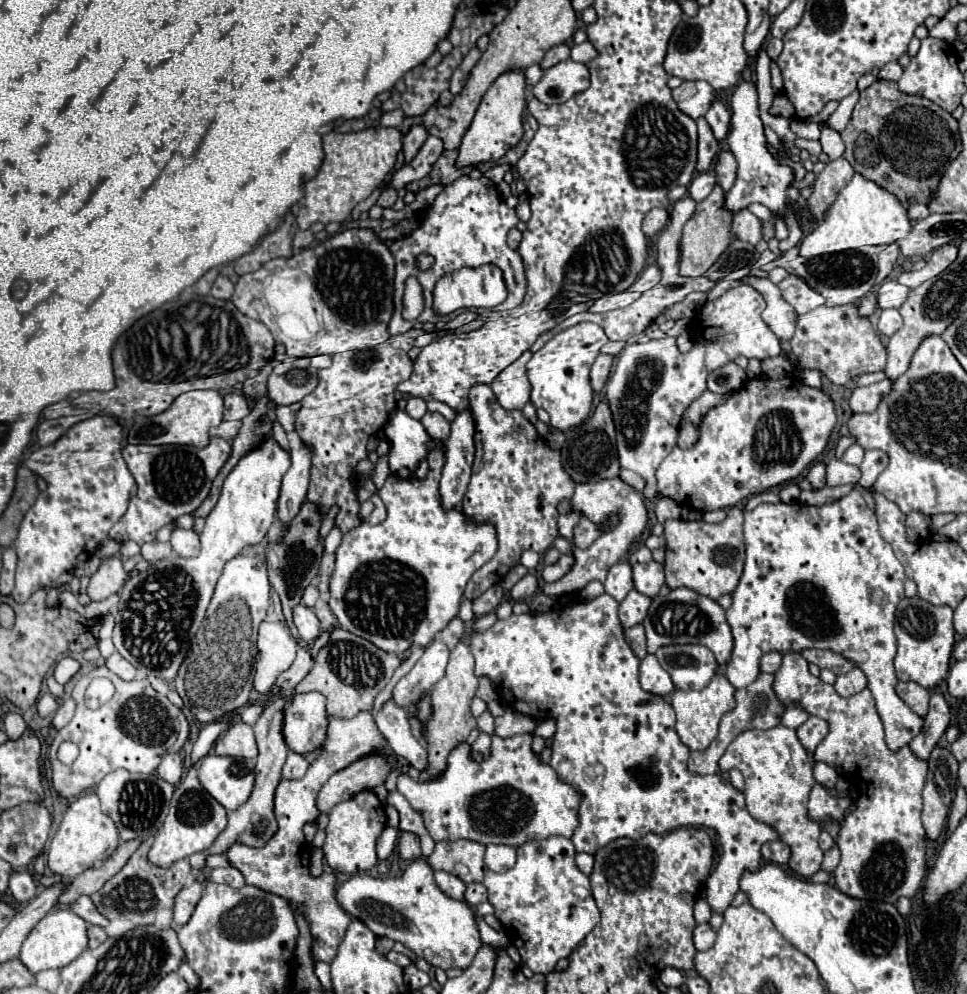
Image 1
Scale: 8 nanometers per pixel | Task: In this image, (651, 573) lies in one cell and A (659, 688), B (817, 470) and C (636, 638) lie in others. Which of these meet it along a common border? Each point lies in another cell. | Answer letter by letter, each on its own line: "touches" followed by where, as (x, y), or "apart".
A: apart
B: apart
C: apart

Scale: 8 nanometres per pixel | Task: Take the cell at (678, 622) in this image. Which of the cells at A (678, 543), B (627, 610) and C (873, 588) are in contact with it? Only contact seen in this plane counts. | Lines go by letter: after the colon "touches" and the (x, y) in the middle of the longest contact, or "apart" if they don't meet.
A: touches (695, 591)
B: touches (647, 611)
C: touches (732, 636)

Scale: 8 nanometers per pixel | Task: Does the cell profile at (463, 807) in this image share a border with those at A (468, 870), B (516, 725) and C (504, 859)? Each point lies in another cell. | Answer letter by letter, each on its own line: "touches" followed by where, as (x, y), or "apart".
A: touches (460, 839)
B: touches (511, 735)
C: touches (502, 844)

